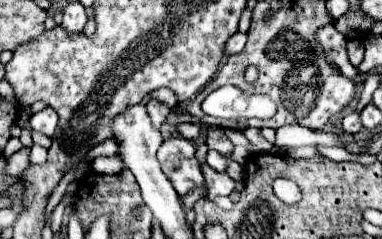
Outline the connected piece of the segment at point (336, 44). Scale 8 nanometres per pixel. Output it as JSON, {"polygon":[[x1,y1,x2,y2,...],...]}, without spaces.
{"polygon":[[323,26,319,28,319,34,317,34,317,40,321,42,325,54,327,54,327,60,329,62,335,62,341,72,347,76,347,78,357,78,359,70,349,62,349,56,347,56,347,38,335,30,335,26]]}

